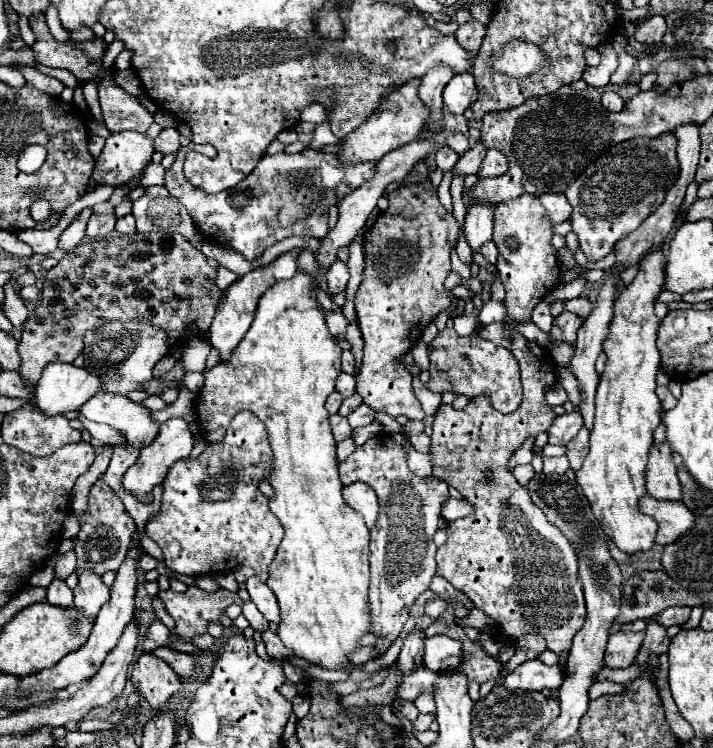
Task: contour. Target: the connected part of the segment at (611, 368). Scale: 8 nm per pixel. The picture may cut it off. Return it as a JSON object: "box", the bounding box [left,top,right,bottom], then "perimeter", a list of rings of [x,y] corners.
{"box":[577,250,665,554],"perimeter":[[[653,250],[639,262],[639,272],[635,280],[625,286],[615,298],[615,314],[609,324],[609,338],[603,342],[603,352],[607,354],[607,364],[601,374],[601,382],[595,398],[595,428],[591,432],[591,450],[585,464],[577,474],[577,482],[591,504],[593,516],[599,516],[603,532],[617,544],[619,550],[627,554],[647,552],[655,544],[657,524],[651,516],[639,512],[639,498],[647,494],[645,490],[645,466],[649,448],[653,444],[653,430],[661,422],[661,406],[655,394],[655,374],[659,370],[659,350],[655,346],[659,318],[655,316],[655,302],[665,286],[665,256],[661,250]]]}

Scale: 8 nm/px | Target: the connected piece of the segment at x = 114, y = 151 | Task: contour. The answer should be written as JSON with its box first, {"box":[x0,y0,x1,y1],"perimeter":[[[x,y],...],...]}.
{"box":[89,132,153,186],"perimeter":[[[117,132],[105,142],[105,148],[89,178],[93,186],[119,186],[137,176],[153,156],[153,140],[141,132]]]}

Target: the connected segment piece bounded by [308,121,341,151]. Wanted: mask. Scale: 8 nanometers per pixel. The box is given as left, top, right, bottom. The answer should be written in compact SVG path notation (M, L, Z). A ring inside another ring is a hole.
M325 121L316 125L316 129L314 130L314 137L308 148L321 151L321 148L323 148L325 145L335 145L340 142L341 140L332 133L330 125L327 123L327 121Z

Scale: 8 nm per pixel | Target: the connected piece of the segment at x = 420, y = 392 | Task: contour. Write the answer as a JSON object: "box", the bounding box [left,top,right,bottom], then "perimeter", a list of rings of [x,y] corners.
{"box":[413,376,441,416],"perimeter":[[[417,376],[413,378],[413,390],[415,390],[415,396],[417,396],[417,400],[421,402],[425,414],[433,416],[433,414],[437,412],[437,408],[441,406],[441,396],[435,394],[435,392],[429,392],[429,390],[425,388],[425,384],[423,384]]]}

